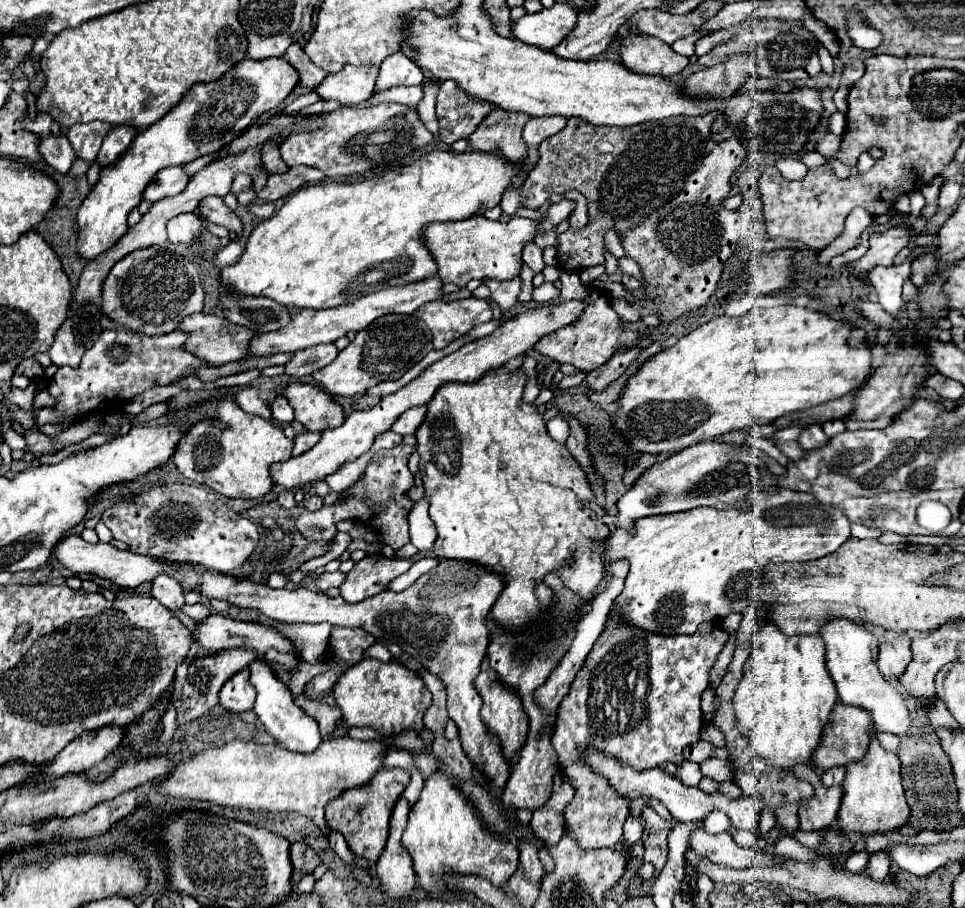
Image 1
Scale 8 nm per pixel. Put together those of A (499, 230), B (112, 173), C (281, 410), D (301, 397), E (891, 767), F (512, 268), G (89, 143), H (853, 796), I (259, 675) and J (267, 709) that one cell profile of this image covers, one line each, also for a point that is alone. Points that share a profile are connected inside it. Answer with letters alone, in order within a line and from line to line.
A F
B
C
D
E H
G
I J

